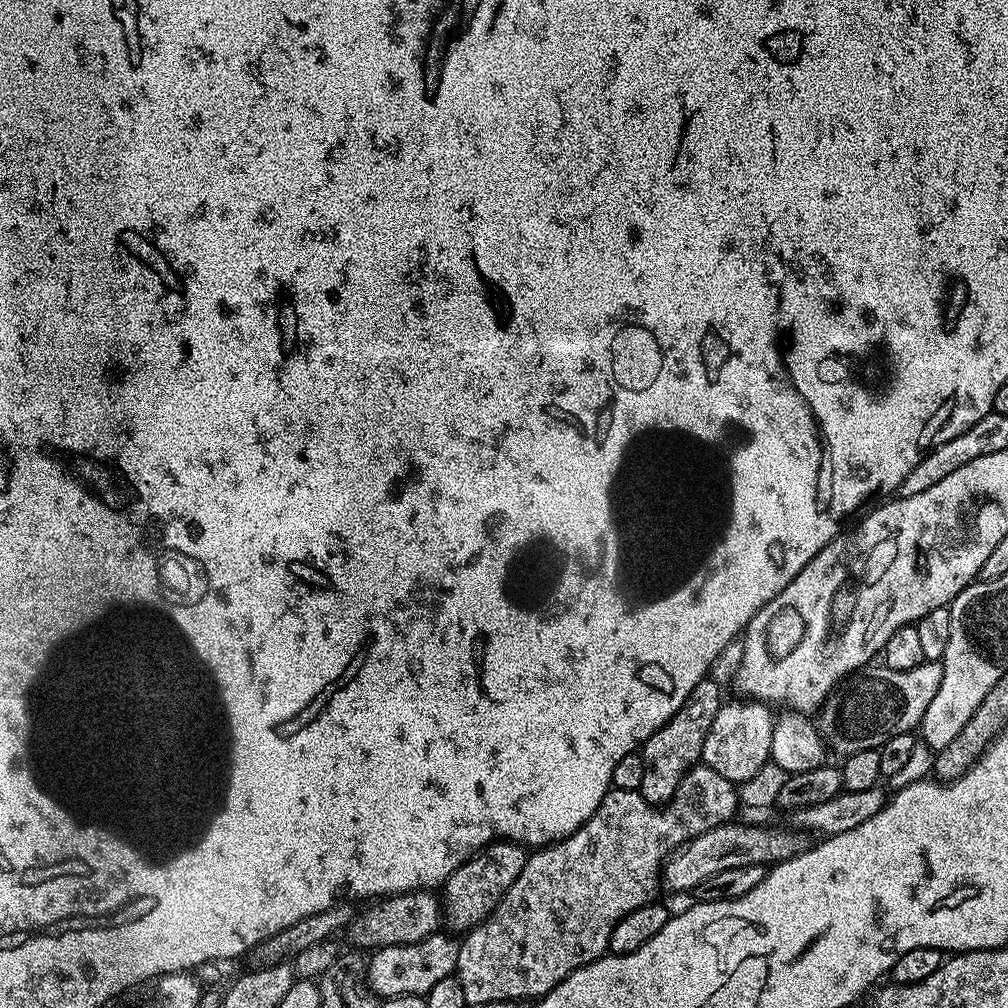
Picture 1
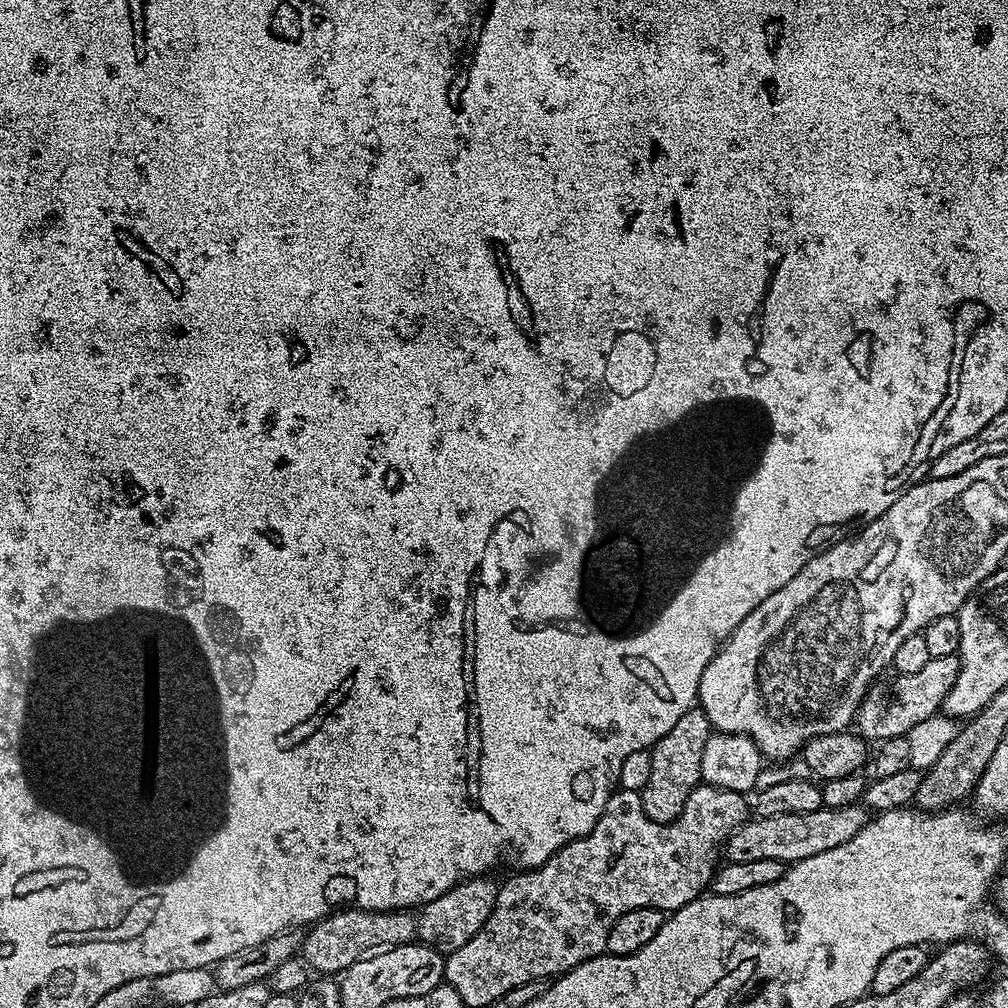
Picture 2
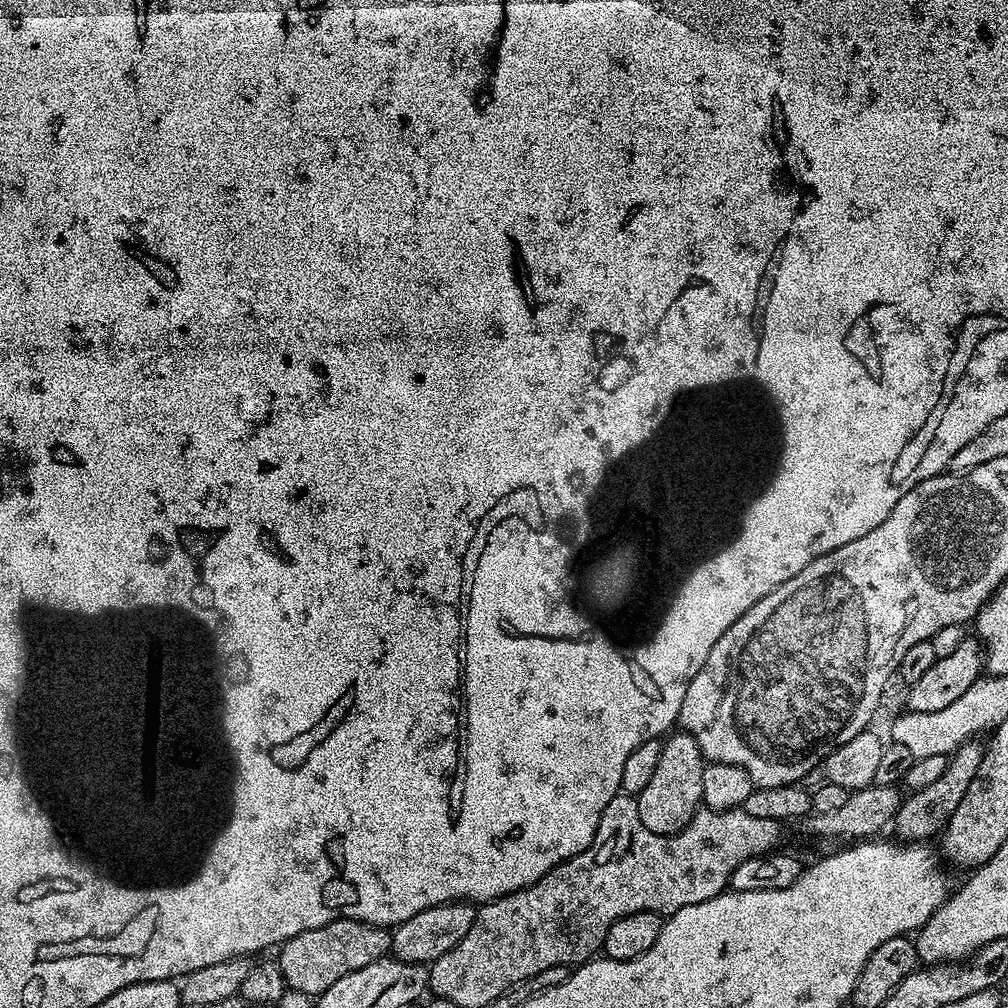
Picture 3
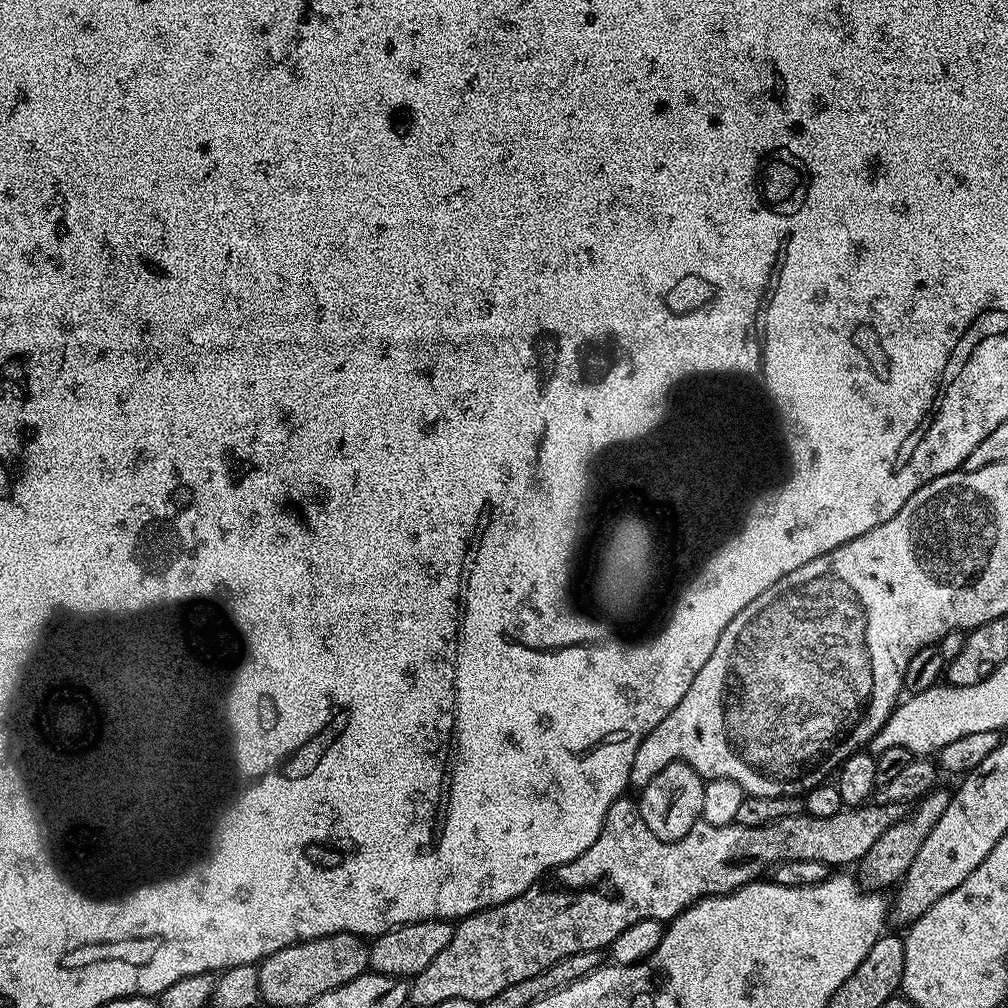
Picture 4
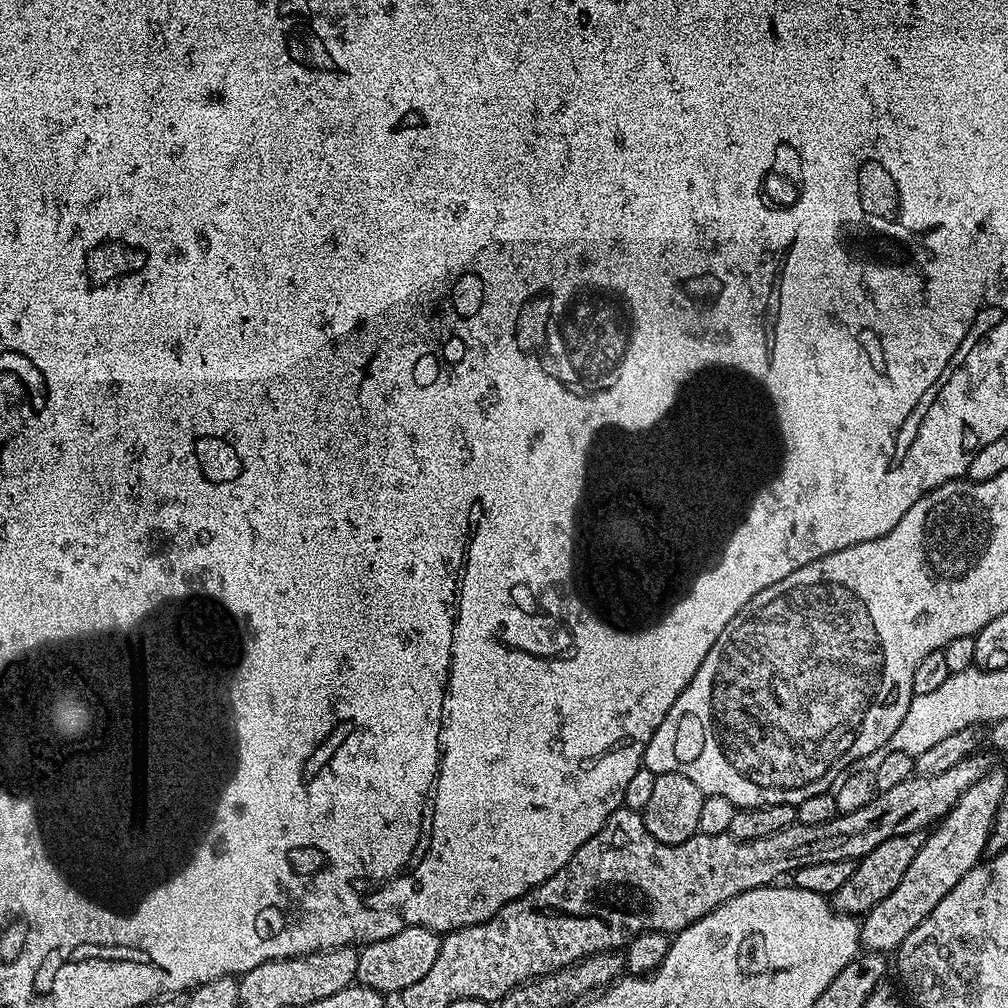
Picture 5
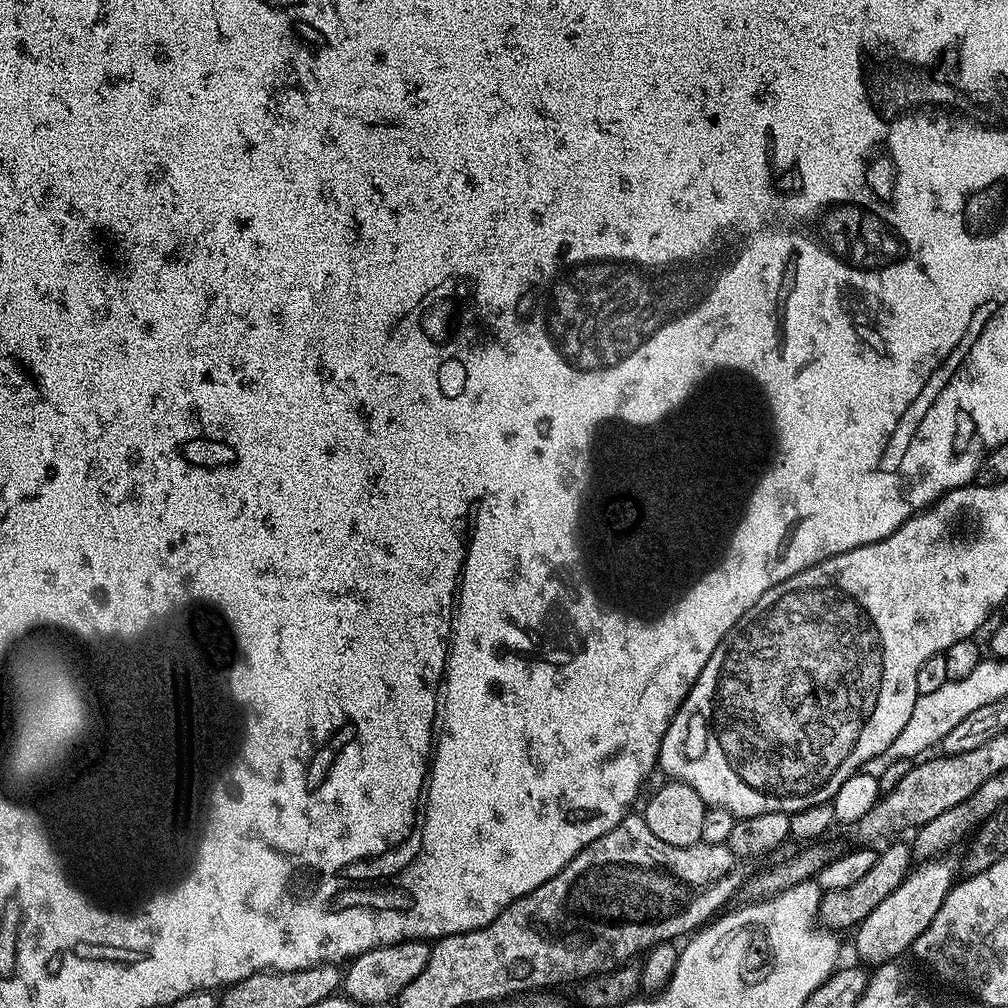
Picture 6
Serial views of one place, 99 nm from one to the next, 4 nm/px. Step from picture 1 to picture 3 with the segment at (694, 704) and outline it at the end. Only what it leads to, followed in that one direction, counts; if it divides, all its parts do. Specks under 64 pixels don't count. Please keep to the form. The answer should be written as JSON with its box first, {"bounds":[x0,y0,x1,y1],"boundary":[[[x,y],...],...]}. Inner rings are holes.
{"bounds":[636,731,705,836],"boundary":[[[673,731],[663,741],[654,774],[650,774],[650,782],[646,782],[644,789],[636,796],[638,818],[642,818],[642,826],[646,826],[646,830],[654,830],[654,834],[663,836],[677,836],[690,823],[702,807],[705,763],[698,742],[688,732]]]}

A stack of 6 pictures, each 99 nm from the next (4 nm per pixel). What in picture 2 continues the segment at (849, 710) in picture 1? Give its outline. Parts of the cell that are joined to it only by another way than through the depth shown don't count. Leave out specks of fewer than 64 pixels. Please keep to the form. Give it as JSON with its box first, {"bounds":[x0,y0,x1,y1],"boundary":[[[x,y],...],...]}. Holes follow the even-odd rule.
{"bounds":[855,655,959,742],"boundary":[[[959,655],[934,657],[930,662],[926,662],[926,666],[922,666],[922,670],[918,670],[918,674],[893,675],[892,680],[886,681],[885,684],[869,684],[868,693],[856,712],[855,731],[868,742],[907,736],[909,730],[918,726],[918,722],[926,722],[926,718],[937,715],[943,709],[944,699],[946,694],[950,694],[958,678],[959,669]]]}

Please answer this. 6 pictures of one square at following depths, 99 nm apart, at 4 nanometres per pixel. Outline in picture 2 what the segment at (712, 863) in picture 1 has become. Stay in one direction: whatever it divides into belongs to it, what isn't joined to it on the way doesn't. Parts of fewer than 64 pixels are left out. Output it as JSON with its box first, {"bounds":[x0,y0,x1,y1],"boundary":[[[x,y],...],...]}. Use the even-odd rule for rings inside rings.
{"bounds":[722,804,869,866],"boundary":[[[852,804],[849,808],[823,807],[810,810],[810,814],[778,814],[752,818],[728,835],[722,856],[729,864],[774,858],[791,866],[800,860],[814,858],[814,854],[826,854],[826,850],[834,850],[834,846],[842,846],[842,842],[850,842],[850,838],[854,838],[858,830],[868,825],[869,819],[869,809],[860,804]]]}

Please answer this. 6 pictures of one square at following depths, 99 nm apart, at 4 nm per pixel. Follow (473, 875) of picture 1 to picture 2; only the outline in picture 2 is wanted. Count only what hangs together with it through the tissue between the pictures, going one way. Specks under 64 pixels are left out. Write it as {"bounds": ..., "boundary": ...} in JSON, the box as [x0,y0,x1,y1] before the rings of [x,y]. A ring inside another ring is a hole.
{"bounds":[416,875,500,953],"boundary":[[[491,875],[475,876],[469,880],[463,880],[456,884],[442,898],[434,898],[434,902],[423,905],[416,916],[416,934],[423,943],[429,944],[431,948],[437,948],[439,952],[449,953],[466,946],[478,930],[490,918],[494,910],[496,895],[500,889],[497,881],[492,881]]]}

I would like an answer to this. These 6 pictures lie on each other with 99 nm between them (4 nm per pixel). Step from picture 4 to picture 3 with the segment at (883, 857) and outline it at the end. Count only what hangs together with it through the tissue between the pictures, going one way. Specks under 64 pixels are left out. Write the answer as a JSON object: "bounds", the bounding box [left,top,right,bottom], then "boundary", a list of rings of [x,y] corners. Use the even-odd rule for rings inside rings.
{"bounds":[894,738,985,842],"boundary":[[[973,738],[965,742],[955,752],[951,753],[946,770],[942,770],[942,775],[930,786],[922,786],[922,790],[905,795],[900,802],[900,809],[896,811],[894,829],[901,836],[899,839],[904,842],[928,842],[928,839],[939,837],[954,810],[958,810],[958,802],[966,795],[966,790],[970,790],[970,782],[974,782],[974,774],[982,766],[985,745],[979,744],[979,739]]]}

